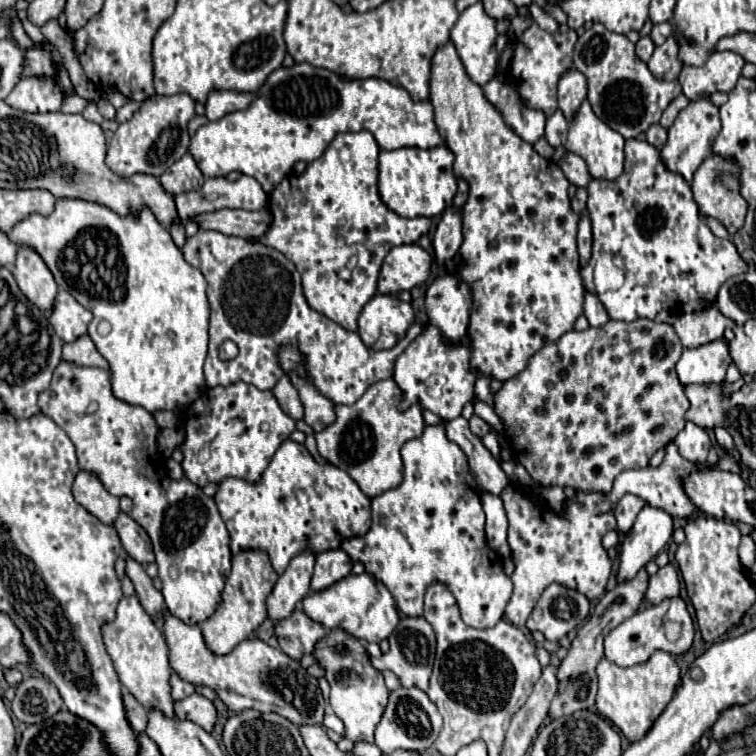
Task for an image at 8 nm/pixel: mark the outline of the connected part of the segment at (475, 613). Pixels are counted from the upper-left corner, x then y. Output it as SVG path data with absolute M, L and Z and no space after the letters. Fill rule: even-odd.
M445 420L435 426L425 426L419 438L403 444L403 482L371 500L373 526L365 536L343 540L341 548L353 562L361 562L365 572L381 580L395 596L399 610L409 618L423 616L423 596L431 582L443 582L451 586L453 596L461 608L463 622L473 628L493 628L505 614L505 606L511 598L513 582L503 572L499 556L487 548L485 542L485 512L481 508L481 496L475 476L469 470L465 452L447 438Z

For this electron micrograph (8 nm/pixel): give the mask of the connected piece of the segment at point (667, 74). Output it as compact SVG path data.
M669 36L661 46L655 48L647 66L651 68L651 74L659 80L677 80L683 68L683 62L679 58L679 42Z

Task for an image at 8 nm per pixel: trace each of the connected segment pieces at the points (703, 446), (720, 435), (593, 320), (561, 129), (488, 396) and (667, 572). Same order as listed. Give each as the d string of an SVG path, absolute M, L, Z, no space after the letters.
M693 422L685 424L685 430L677 434L675 442L679 446L681 456L691 460L691 462L705 462L705 458L709 454L709 448L711 448L709 434Z
M717 426L715 428L715 438L717 438L717 444L727 453L734 448L733 438L731 438L731 434L725 430L725 428L721 428L721 426Z
M589 292L585 294L585 306L583 306L583 310L585 310L585 316L587 316L591 326L603 326L609 320L607 310L603 308L603 304L599 302L599 298L595 294L589 294Z
M555 112L553 116L547 118L547 126L545 126L545 140L551 144L551 146L563 146L567 142L567 130L569 130L569 124L563 116L563 112Z
M479 378L476 380L474 394L477 399L486 402L493 407L493 395L491 394L489 384L491 378Z
M667 564L665 568L659 568L659 572L655 576L649 578L645 600L651 606L657 606L659 602L663 602L667 598L677 598L677 596L679 596L679 578L677 578L675 568L671 564Z

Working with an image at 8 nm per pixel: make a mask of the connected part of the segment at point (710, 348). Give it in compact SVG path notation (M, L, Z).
M725 340L703 344L695 350L683 350L677 362L677 374L683 386L689 384L721 384L731 364Z

